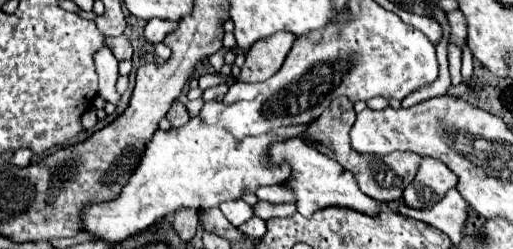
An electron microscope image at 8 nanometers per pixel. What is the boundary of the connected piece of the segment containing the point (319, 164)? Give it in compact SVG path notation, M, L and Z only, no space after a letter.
M291 139L291 141L285 141L285 143L273 145L271 155L275 157L275 161L283 161L283 157L287 157L287 161L291 161L293 173L291 173L291 179L287 179L283 185L295 189L295 193L297 193L295 207L303 217L311 217L315 211L325 209L325 207L347 207L347 209L365 213L369 217L379 217L383 207L391 207L395 213L399 213L401 207L407 207L403 199L395 199L391 203L385 203L385 201L377 201L373 197L365 195L359 189L355 175L351 171L343 169L337 161L319 153L315 147L309 147L307 143L303 143L299 139Z

